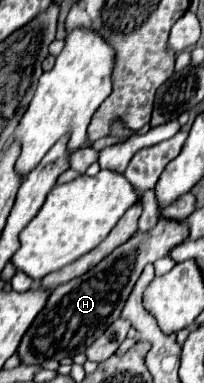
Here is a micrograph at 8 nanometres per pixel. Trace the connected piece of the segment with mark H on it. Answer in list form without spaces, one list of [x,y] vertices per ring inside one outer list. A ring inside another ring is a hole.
[[[162,220],[158,222],[158,226],[154,226],[148,232],[136,232],[128,242],[124,242],[122,246],[118,246],[110,256],[106,256],[100,264],[96,264],[90,272],[82,274],[80,278],[70,280],[64,286],[58,286],[56,290],[52,290],[46,306],[42,308],[42,312],[34,318],[32,326],[26,330],[26,334],[22,336],[22,342],[18,346],[18,356],[22,364],[44,364],[46,360],[62,360],[62,358],[72,358],[80,352],[86,352],[86,348],[104,334],[104,330],[108,328],[108,324],[116,322],[120,318],[120,312],[138,280],[138,276],[142,274],[144,266],[150,262],[156,262],[158,258],[168,256],[168,252],[176,246],[182,244],[188,238],[188,228],[182,224],[176,224],[174,220]]]

